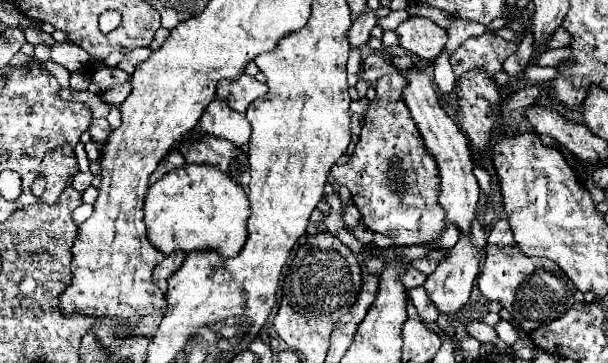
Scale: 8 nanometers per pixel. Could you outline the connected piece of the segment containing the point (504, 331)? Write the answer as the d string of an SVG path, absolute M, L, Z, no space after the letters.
M501 318L499 322L497 322L497 334L499 334L499 338L505 342L505 344L509 344L509 346L513 346L515 342L517 342L517 338L519 338L519 334L517 334L517 330L513 330L513 326L511 326L511 322L509 320L505 320L505 318Z

